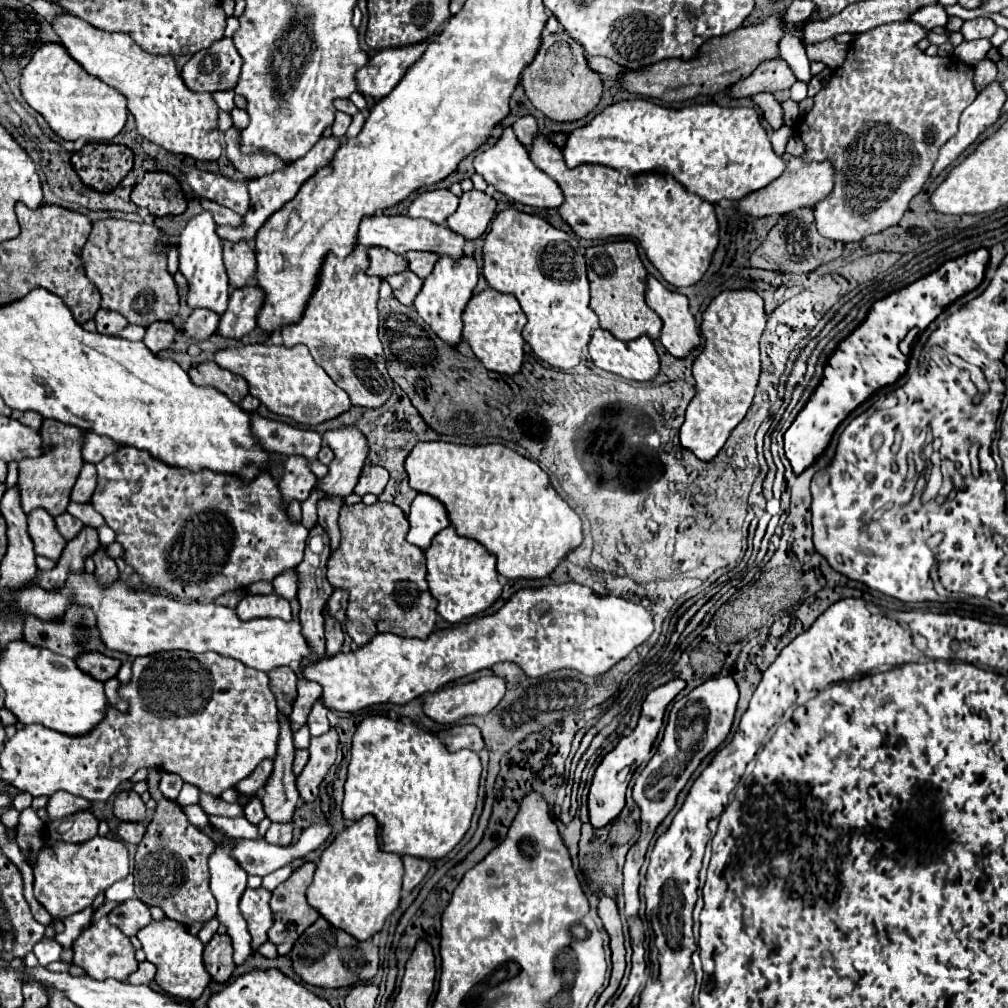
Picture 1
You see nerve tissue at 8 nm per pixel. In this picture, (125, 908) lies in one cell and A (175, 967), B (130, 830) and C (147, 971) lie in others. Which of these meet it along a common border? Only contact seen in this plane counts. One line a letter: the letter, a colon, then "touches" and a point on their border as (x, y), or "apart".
A: touches (143, 926)
B: apart
C: apart

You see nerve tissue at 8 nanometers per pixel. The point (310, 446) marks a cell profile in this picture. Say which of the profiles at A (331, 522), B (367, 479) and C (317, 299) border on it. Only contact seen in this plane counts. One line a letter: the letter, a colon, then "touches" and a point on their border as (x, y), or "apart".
A: apart
B: apart
C: apart

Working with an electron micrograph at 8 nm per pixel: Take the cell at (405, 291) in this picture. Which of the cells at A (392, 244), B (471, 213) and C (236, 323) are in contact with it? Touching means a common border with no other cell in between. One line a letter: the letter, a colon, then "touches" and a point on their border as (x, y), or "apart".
A: apart
B: apart
C: apart

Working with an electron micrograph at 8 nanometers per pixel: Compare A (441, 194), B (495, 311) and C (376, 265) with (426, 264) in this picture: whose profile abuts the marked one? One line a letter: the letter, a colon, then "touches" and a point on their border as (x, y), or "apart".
A: apart
B: apart
C: touches (406, 260)

